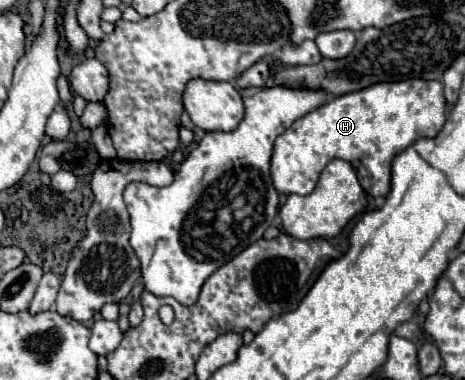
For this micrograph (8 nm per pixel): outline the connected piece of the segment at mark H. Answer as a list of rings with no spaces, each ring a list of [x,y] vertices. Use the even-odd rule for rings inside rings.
[[[408,78],[400,82],[376,82],[330,102],[298,118],[274,142],[272,180],[280,194],[310,194],[320,172],[334,158],[352,164],[362,188],[372,196],[390,192],[390,162],[422,136],[436,136],[446,122],[448,102],[438,80]]]

